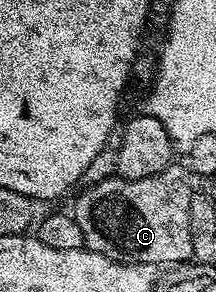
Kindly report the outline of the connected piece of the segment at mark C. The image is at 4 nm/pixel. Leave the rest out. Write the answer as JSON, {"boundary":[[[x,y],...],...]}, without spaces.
{"boundary":[[[174,162],[165,167],[159,174],[151,174],[151,178],[139,178],[138,180],[124,180],[123,177],[114,175],[107,178],[98,185],[92,185],[90,188],[81,192],[82,196],[74,202],[71,207],[73,220],[83,230],[85,247],[90,252],[98,252],[115,262],[131,263],[155,263],[160,266],[172,266],[174,264],[184,264],[193,260],[193,251],[191,250],[191,198],[195,195],[195,180],[188,167],[184,163]]]}

